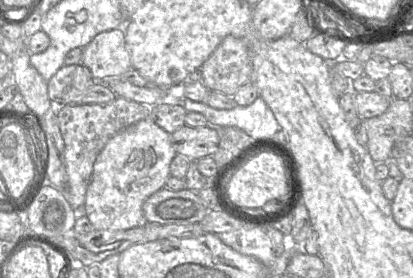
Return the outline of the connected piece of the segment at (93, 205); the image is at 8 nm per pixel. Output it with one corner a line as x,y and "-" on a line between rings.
149,118
111,137
96,158
86,191
84,214
93,228
99,231
119,231
146,223
143,204
149,196
165,187
170,177
171,161
176,155
171,134

